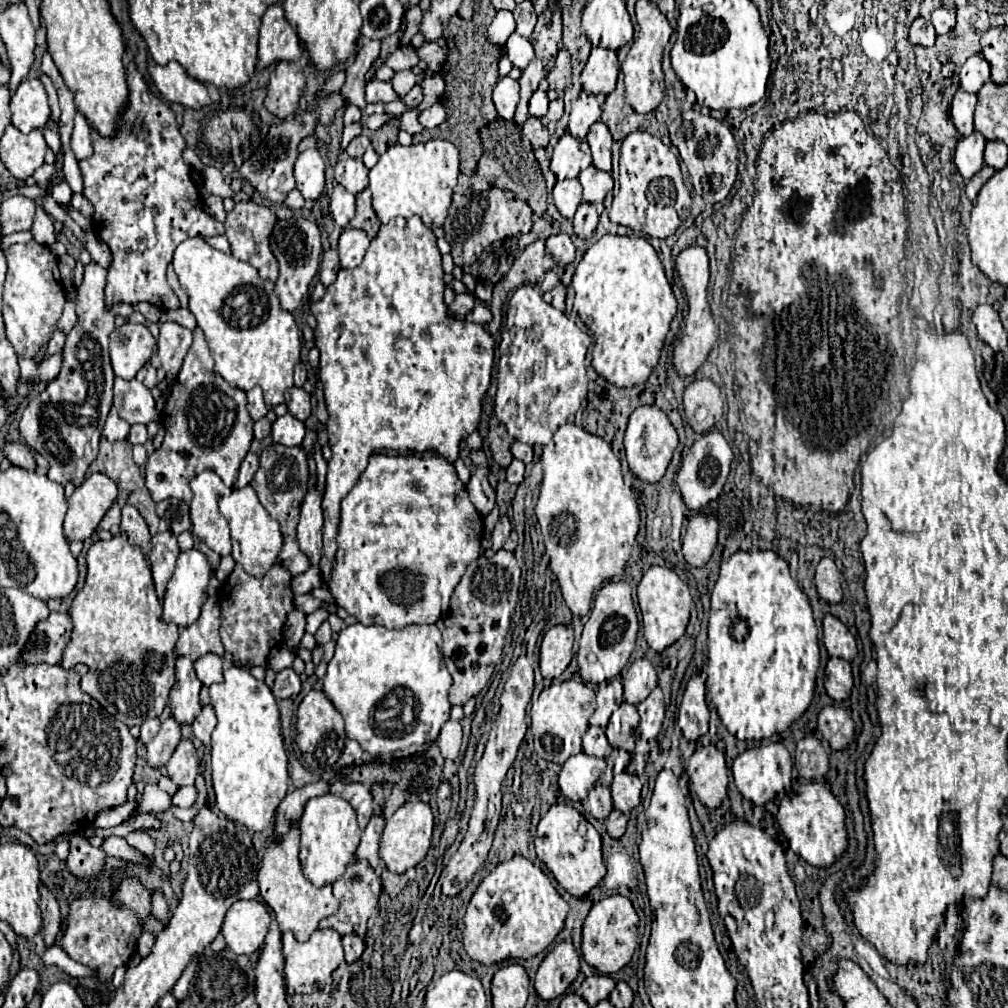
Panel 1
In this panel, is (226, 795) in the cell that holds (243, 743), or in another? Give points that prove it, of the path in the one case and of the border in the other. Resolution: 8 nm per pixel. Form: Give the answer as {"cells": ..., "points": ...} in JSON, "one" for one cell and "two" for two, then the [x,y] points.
{"cells":"one","points":[[235,770]]}

